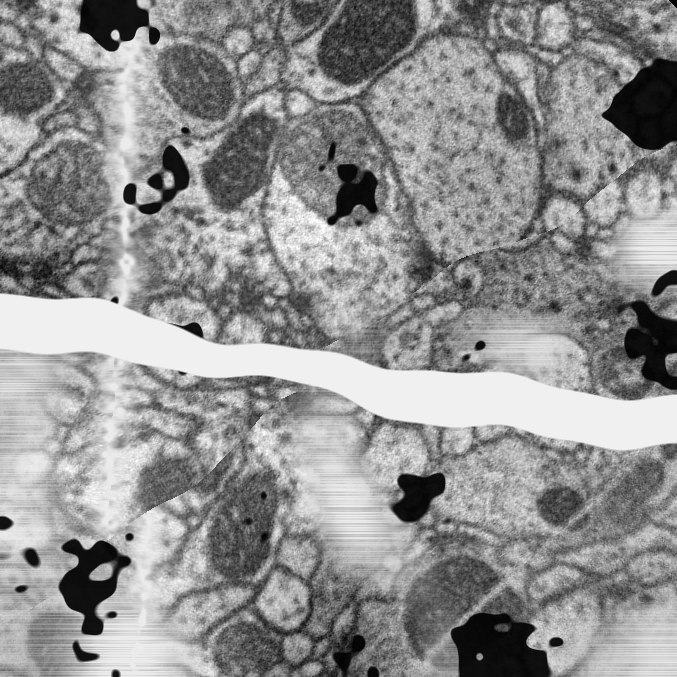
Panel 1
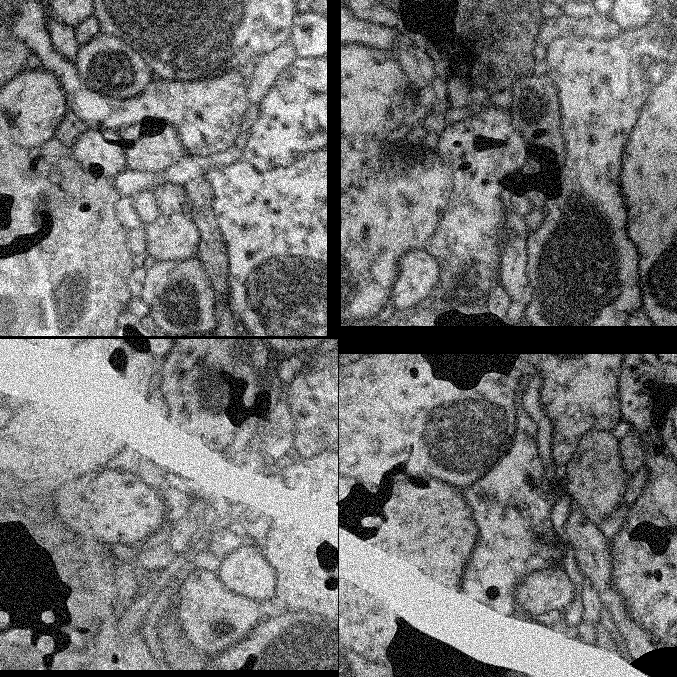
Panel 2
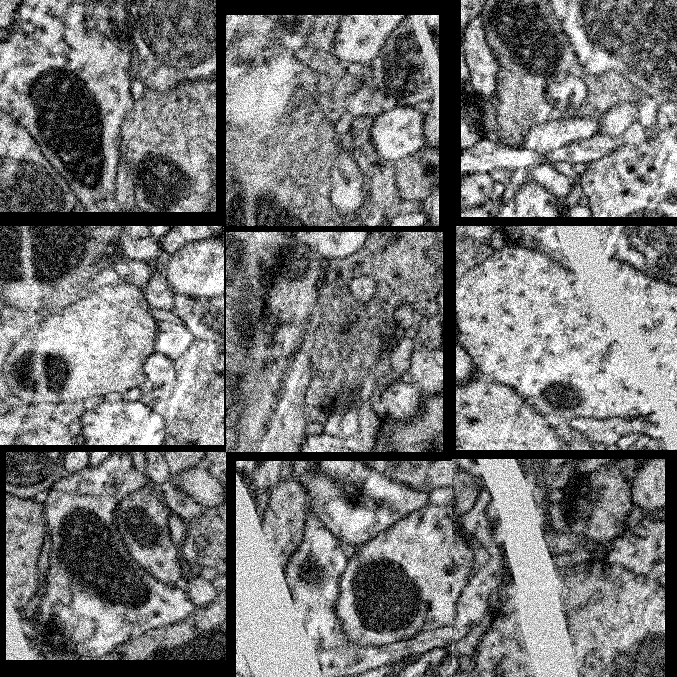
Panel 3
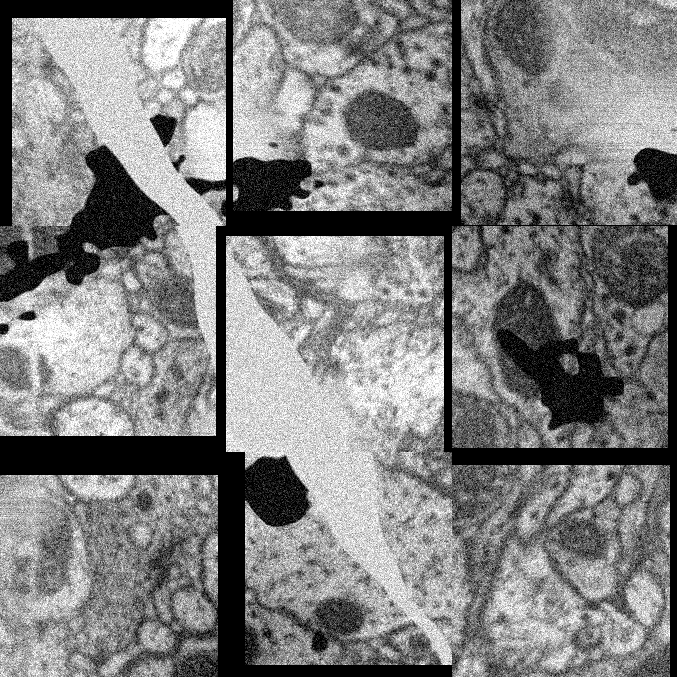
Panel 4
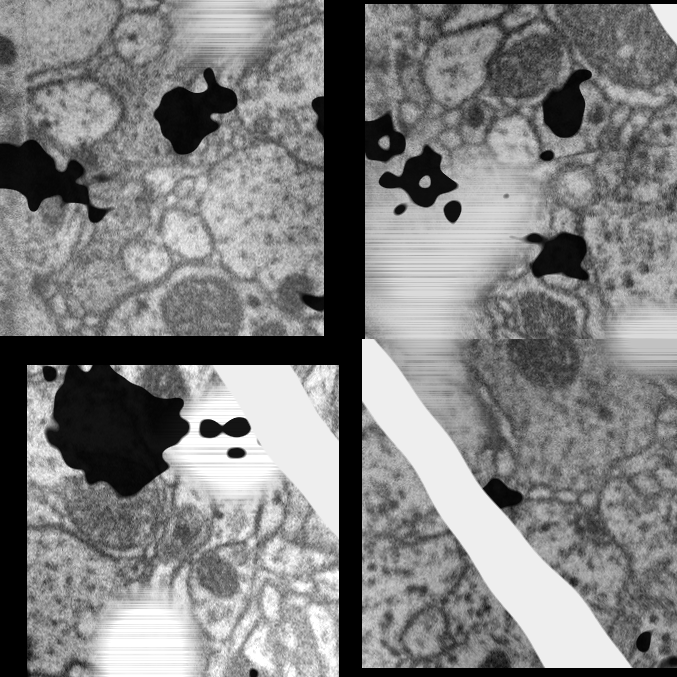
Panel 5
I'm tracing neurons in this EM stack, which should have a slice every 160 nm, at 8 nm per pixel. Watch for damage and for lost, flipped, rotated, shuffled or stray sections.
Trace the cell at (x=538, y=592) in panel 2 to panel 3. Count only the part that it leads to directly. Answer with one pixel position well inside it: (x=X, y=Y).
(x=580, y=346)

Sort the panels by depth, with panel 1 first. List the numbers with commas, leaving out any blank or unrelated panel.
1, 3, 4, 5, 2

